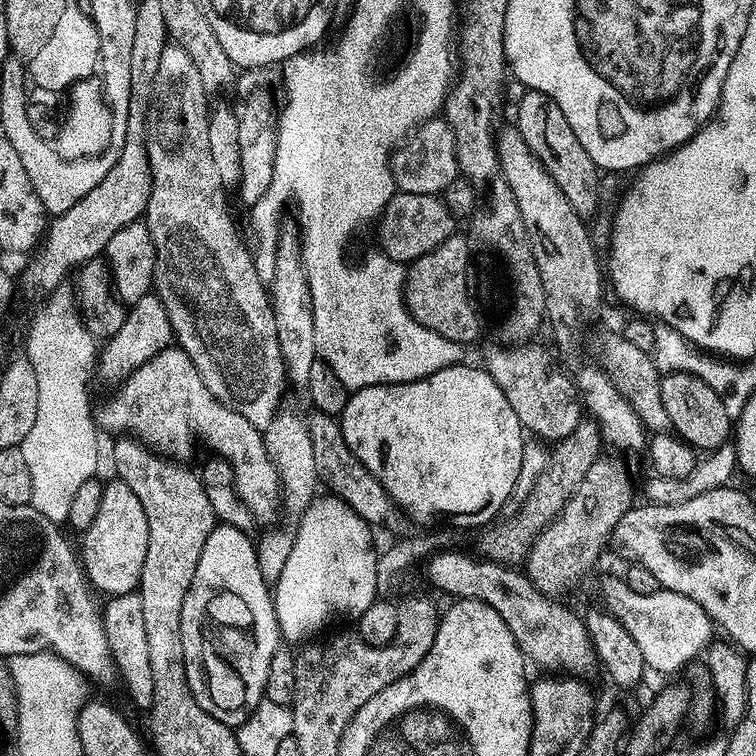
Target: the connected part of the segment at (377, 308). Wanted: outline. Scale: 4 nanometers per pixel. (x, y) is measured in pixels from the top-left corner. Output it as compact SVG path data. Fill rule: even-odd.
M383 254L367 257L363 261L368 267L364 274L364 280L368 278L368 284L364 282L364 292L368 290L368 302L364 298L364 304L358 308L358 312L352 318L352 324L348 324L348 334L342 334L342 344L334 344L327 349L326 359L328 364L342 378L342 382L350 390L369 388L375 384L405 384L411 380L421 380L438 370L450 367L451 364L461 363L461 345L456 344L450 338L430 330L418 323L404 306L402 291L406 282L405 265L399 264Z

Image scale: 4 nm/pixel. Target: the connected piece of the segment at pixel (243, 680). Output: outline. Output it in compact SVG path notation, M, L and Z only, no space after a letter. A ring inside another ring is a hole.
M223 522L212 529L210 538L206 538L206 546L202 546L194 582L190 582L190 590L186 590L180 625L186 678L196 701L202 703L202 688L194 680L194 654L214 656L228 668L228 678L238 678L236 690L242 690L242 702L250 709L246 710L246 715L251 717L265 699L267 670L282 635L273 593L259 570L257 545L252 545L248 535L245 529Z

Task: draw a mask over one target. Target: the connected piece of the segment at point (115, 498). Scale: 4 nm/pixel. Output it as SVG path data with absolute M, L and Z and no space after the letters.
M112 478L104 484L102 506L98 506L98 514L94 514L94 522L83 529L84 545L78 548L78 556L82 561L87 583L97 593L108 592L109 597L121 596L139 589L140 579L144 576L142 562L146 562L146 546L148 545L148 523L146 510L142 510L142 502L138 502L138 494L126 486L118 478Z

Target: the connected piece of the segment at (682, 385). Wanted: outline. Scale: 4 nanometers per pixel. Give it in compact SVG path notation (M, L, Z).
M670 372L659 377L660 391L658 397L662 408L668 415L673 429L677 428L680 437L687 445L696 448L717 450L729 443L734 432L733 417L728 415L724 405L725 397L710 390L702 378L692 376L689 372Z

